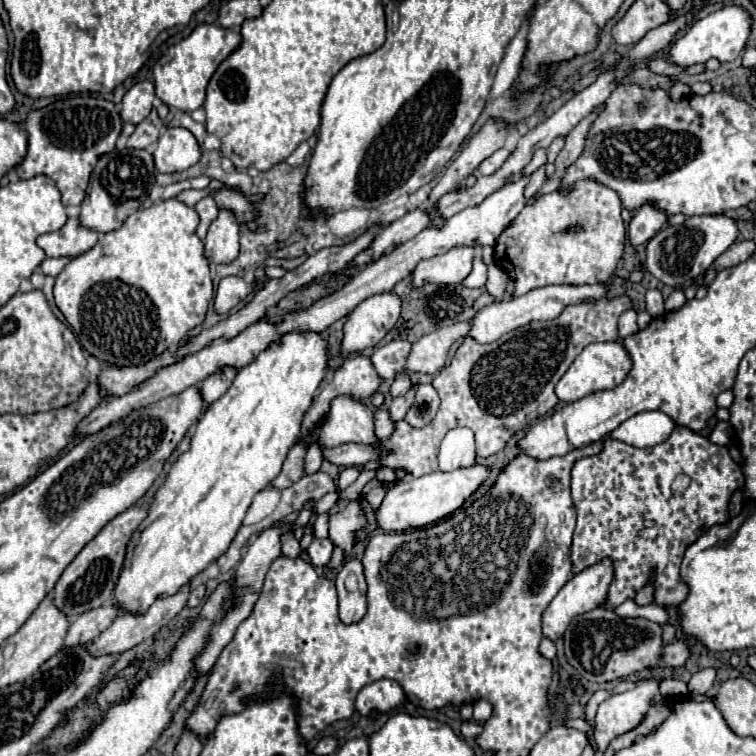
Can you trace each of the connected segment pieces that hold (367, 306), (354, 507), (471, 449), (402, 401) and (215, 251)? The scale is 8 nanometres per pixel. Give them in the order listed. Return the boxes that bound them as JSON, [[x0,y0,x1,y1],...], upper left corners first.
[[328,292,402,372],[330,500,368,558],[440,428,476,472],[388,386,416,422],[206,208,240,264]]

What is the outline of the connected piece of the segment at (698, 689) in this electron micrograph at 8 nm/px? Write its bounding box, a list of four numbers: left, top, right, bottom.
[688,668,717,696]

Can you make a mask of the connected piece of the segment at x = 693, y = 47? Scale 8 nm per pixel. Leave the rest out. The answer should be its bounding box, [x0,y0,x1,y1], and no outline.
[668,6,750,68]

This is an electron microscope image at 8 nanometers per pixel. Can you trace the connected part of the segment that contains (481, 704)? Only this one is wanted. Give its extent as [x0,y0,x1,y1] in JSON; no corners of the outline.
[474,700,492,722]

